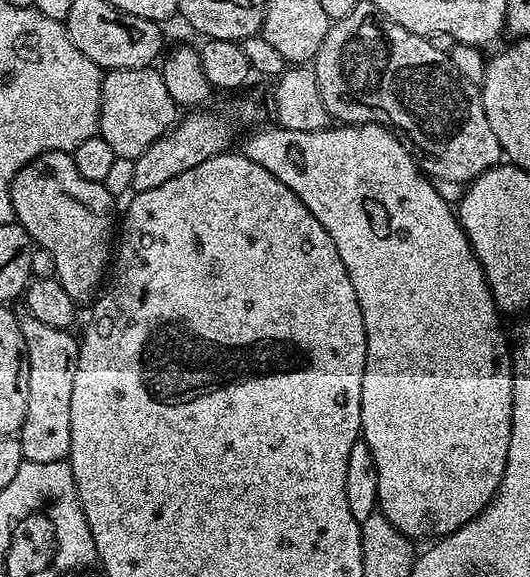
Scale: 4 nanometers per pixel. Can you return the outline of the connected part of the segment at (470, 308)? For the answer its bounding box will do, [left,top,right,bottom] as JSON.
[244,122,514,538]

